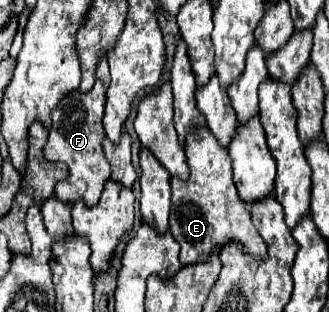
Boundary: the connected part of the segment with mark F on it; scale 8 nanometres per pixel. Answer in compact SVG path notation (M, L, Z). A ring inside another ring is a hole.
M105 57L99 61L95 75L97 75L97 79L89 93L73 91L53 109L53 113L51 113L53 125L49 129L49 139L43 149L45 159L61 161L69 167L69 177L65 181L57 183L57 187L55 187L55 197L63 203L83 201L85 207L97 205L103 185L107 183L107 179L111 175L109 163L103 155L103 147L101 147L101 141L105 139L103 123L101 123L103 103L105 103L105 91L109 87L109 67L107 67Z

